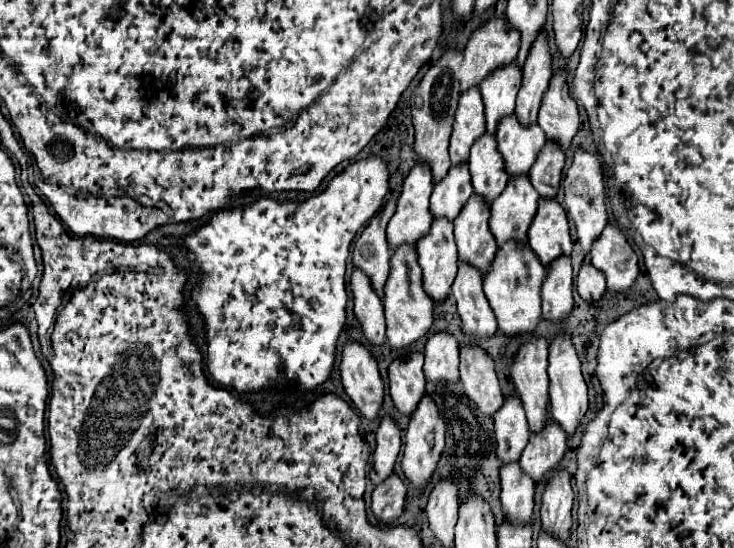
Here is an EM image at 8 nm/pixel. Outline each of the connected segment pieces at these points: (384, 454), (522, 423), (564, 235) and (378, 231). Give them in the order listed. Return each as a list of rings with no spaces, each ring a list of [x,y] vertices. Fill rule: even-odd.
[[[383,417],[375,431],[377,447],[373,451],[373,469],[369,473],[373,485],[383,483],[391,473],[401,451],[401,431],[391,417]]]
[[[517,395],[505,397],[505,405],[493,415],[495,421],[495,439],[497,439],[497,457],[501,463],[519,461],[521,449],[529,439],[529,425]]]
[[[539,201],[537,217],[529,227],[527,241],[547,267],[555,257],[571,253],[571,235],[565,209],[557,201]]]
[[[395,191],[381,207],[381,211],[369,221],[369,225],[355,241],[355,249],[353,249],[353,263],[371,277],[371,283],[379,297],[383,297],[383,285],[389,275],[389,259],[391,259],[391,249],[387,245],[385,229],[395,213],[397,199],[399,199],[399,191]]]

